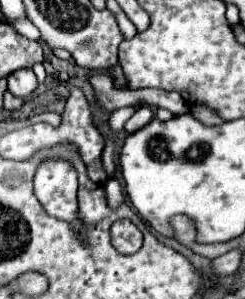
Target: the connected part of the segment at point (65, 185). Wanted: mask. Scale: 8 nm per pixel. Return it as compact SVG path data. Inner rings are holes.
M46 160L34 176L34 192L47 214L68 222L76 232L84 228L78 217L78 178L64 160Z

